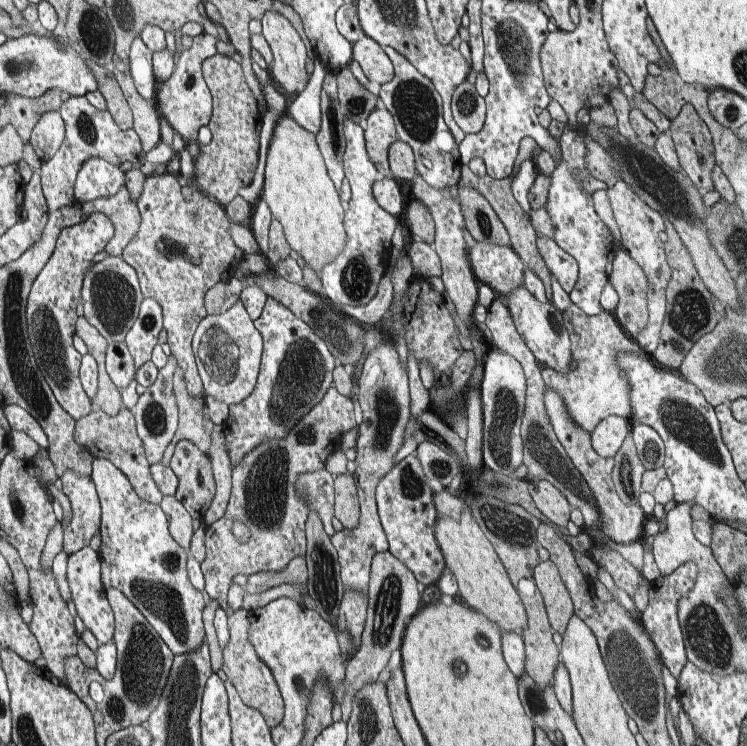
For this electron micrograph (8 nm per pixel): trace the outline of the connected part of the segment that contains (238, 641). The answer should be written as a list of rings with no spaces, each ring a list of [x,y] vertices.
[[[238,609],[234,614],[228,617],[228,626],[230,638],[228,644],[223,648],[224,664],[222,670],[234,684],[242,702],[254,710],[258,710],[264,717],[266,724],[273,729],[282,722],[285,706],[283,698],[268,668],[267,664],[262,662],[262,659],[256,654],[256,649],[252,646],[249,639],[248,628],[250,628],[250,621],[248,620],[248,611],[246,609]]]

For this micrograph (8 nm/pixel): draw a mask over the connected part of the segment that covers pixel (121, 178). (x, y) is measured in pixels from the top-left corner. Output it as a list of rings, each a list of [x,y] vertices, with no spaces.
[[[101,158],[88,159],[75,183],[75,199],[90,202],[97,198],[116,196],[126,187],[126,172]]]

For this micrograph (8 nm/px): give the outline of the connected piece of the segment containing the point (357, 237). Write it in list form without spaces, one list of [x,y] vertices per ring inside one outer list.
[[[350,118],[343,119],[345,152],[343,172],[351,187],[351,197],[348,204],[347,226],[348,244],[340,252],[340,256],[328,264],[321,272],[321,294],[336,306],[361,307],[371,302],[378,294],[380,278],[388,266],[388,248],[392,232],[396,232],[396,218],[384,209],[375,199],[374,186],[380,178],[379,169],[367,153],[364,129]]]

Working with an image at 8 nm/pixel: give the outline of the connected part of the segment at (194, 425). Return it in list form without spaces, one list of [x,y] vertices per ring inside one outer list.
[[[182,370],[174,372],[174,394],[179,412],[178,430],[163,454],[161,463],[166,466],[169,466],[174,448],[180,440],[186,439],[196,444],[204,453],[210,450],[210,440],[212,440],[212,429],[210,429],[212,424],[208,418],[205,398],[190,396],[188,388],[184,386]]]

